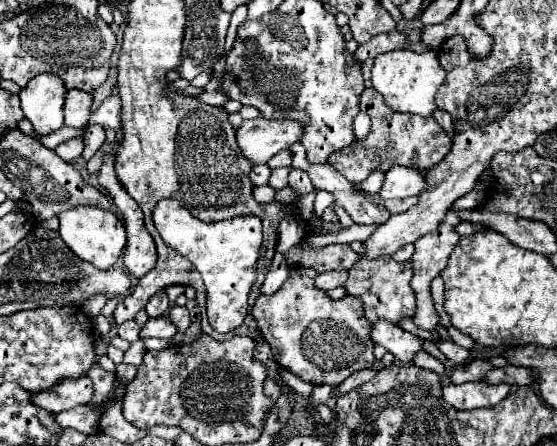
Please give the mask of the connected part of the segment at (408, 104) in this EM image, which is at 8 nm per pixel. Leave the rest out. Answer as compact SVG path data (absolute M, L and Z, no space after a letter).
M389 51L375 57L375 65L371 69L371 83L377 93L381 93L385 105L399 113L413 113L421 117L429 117L435 105L435 93L445 81L445 71L437 63L435 51L415 53L415 51Z

